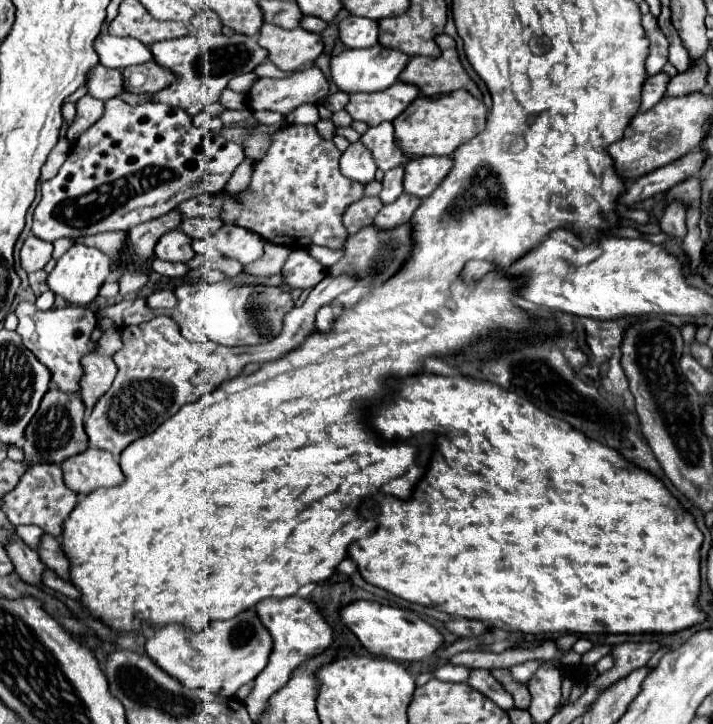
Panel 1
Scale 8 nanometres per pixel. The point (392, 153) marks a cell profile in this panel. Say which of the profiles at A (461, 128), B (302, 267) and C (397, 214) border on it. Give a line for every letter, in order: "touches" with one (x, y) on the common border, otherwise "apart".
A: touches (397, 144)
B: apart
C: apart

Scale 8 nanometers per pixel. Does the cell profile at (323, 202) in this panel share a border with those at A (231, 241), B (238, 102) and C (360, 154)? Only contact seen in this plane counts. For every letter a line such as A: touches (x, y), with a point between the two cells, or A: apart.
A: touches (248, 230)
B: apart
C: touches (344, 175)

